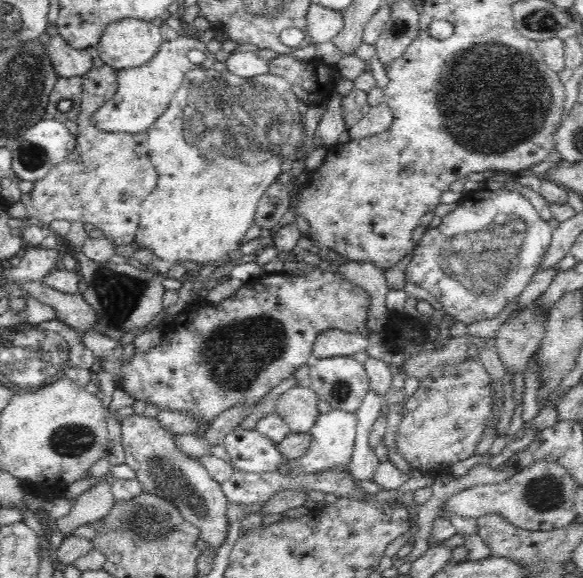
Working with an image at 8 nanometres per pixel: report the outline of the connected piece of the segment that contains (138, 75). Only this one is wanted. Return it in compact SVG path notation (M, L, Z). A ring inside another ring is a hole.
M181 31L177 38L164 40L159 51L145 65L119 70L117 75L119 86L115 95L91 117L94 129L123 134L146 132L165 113L185 75L196 67L211 68L215 61L215 53L209 51L206 43L199 38L193 38ZM193 49L199 49L206 55L206 60L200 66L187 58L187 53Z

